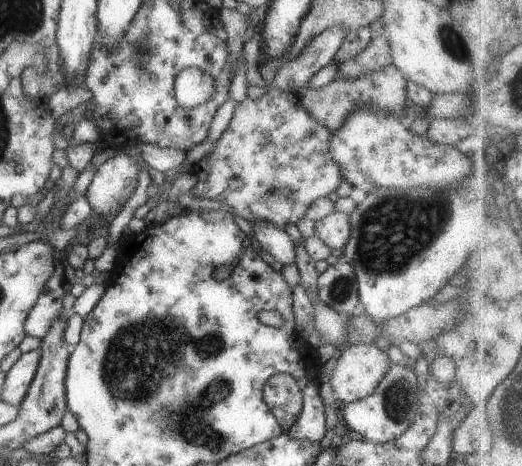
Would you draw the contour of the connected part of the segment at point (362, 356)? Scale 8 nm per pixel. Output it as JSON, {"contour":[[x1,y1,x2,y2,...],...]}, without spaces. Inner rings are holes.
{"contour":[[353,343,347,347,330,377,337,403,352,403,373,394,392,364,376,345]]}

